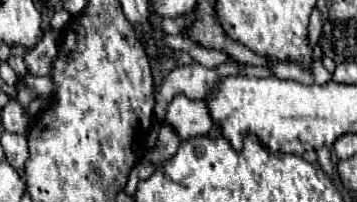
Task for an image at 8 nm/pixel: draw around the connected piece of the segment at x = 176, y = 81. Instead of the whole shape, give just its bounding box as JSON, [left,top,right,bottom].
[154,61,240,123]

